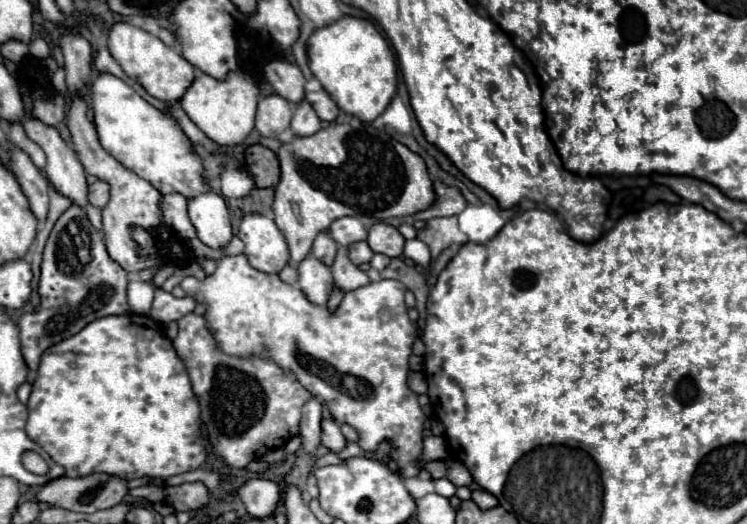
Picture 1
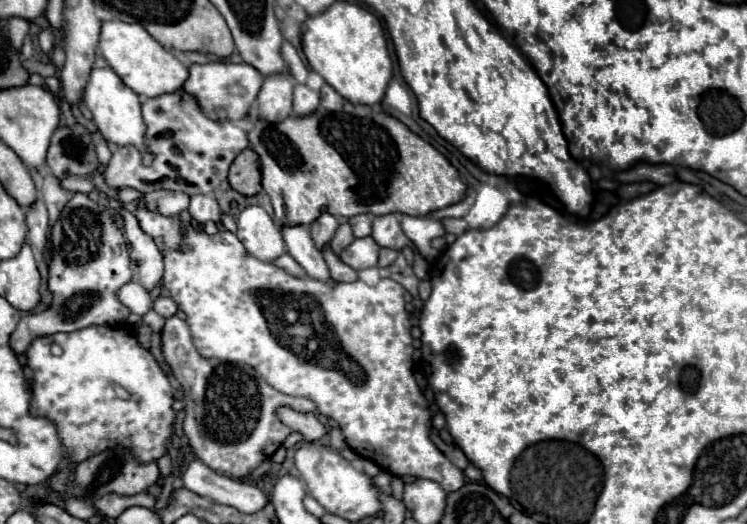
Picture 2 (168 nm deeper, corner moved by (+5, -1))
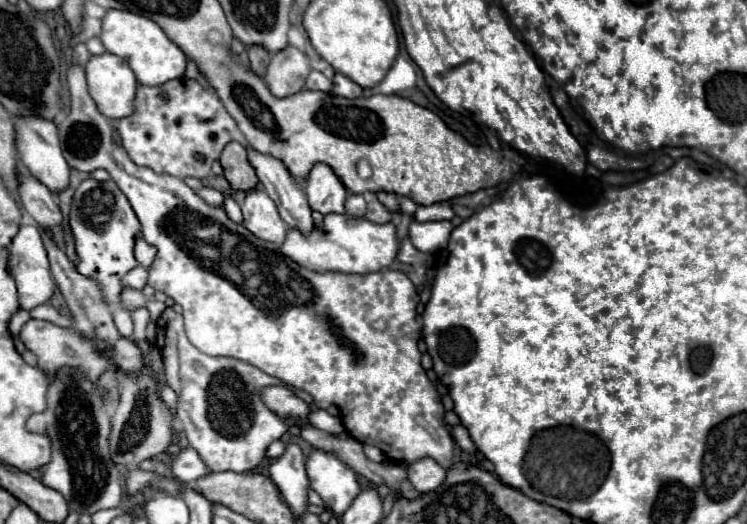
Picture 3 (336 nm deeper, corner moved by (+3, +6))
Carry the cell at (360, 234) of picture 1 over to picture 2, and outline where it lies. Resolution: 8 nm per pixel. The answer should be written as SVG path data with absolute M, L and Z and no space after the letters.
M366 214L352 216L352 218L350 218L350 224L352 224L352 228L354 228L354 236L356 236L356 238L370 236L370 232L372 232L372 220L370 220Z

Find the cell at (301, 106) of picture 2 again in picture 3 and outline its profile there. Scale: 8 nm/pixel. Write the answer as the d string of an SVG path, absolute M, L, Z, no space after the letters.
M312 71L306 79L306 85L304 89L312 89L312 91L324 91L324 93L330 93L332 89L332 81L326 79L320 71Z

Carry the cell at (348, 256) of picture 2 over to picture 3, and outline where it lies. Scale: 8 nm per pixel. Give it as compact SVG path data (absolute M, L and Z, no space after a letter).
M330 213L324 217L324 227L314 229L310 235L302 235L300 231L290 229L286 241L282 243L280 251L286 257L292 257L298 265L304 265L306 269L324 273L324 271L340 271L340 273L372 273L380 271L382 267L388 267L398 251L398 239L396 239L396 227L394 223L376 225L370 223L364 217L348 217L348 215L336 215Z

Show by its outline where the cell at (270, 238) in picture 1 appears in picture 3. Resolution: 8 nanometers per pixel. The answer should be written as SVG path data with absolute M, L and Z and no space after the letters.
M254 189L246 195L242 203L242 215L244 227L252 235L276 245L284 243L284 237L288 235L288 225L280 219L274 201L262 189Z

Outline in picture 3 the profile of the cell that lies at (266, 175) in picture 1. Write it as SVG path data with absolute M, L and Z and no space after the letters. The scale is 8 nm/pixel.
M232 141L226 145L226 149L222 151L222 157L220 157L220 163L224 167L224 175L226 175L228 183L232 185L232 189L252 191L258 185L256 171L252 169L252 165L248 161L248 151L238 141Z

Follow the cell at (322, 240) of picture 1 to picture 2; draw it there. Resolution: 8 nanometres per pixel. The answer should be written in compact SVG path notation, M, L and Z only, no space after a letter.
M328 210L320 212L320 216L310 224L310 234L318 248L322 248L326 242L332 240L338 224L340 224L340 220L336 216L332 216Z

